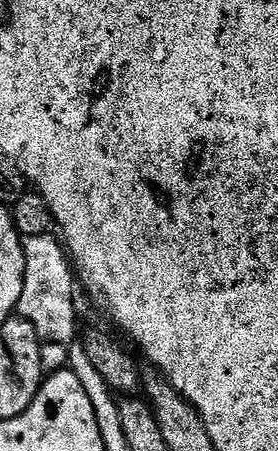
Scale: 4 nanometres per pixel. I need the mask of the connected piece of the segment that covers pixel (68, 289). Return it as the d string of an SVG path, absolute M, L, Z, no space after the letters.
M53 234L40 237L25 236L22 241L24 249L24 289L20 293L20 301L16 308L17 314L26 319L36 329L39 339L50 343L70 343L79 338L78 311L74 308L74 279L76 283L76 271L72 266L72 260L63 244Z

